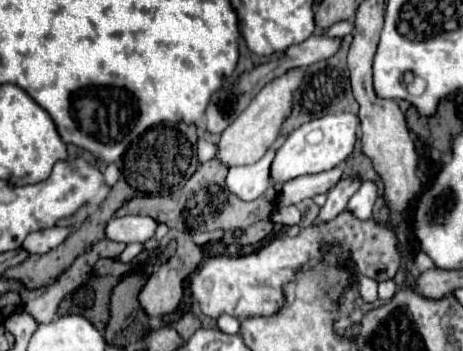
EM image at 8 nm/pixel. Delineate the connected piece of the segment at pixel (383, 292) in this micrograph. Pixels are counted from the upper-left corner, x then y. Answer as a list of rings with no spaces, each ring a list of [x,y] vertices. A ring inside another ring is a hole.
[[[382,281],[382,283],[378,283],[378,297],[382,299],[382,301],[388,301],[388,299],[392,299],[392,295],[396,293],[396,283],[394,281]]]

